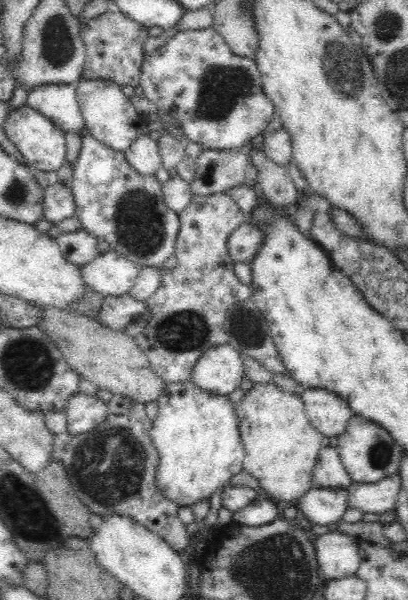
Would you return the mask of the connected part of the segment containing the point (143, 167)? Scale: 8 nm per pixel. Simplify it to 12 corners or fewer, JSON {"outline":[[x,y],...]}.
{"outline":[[141,135],[124,154],[139,174],[162,167],[158,143]]}

